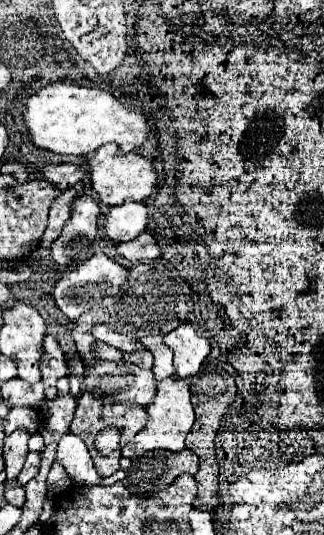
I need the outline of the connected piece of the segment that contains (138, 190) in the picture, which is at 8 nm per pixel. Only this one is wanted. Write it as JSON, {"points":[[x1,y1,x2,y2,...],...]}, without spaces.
{"points":[[108,143,88,155,88,171,94,191,106,205,122,205,126,199,144,201,158,185,158,173,150,159,142,157,140,153,120,153,116,145]]}

